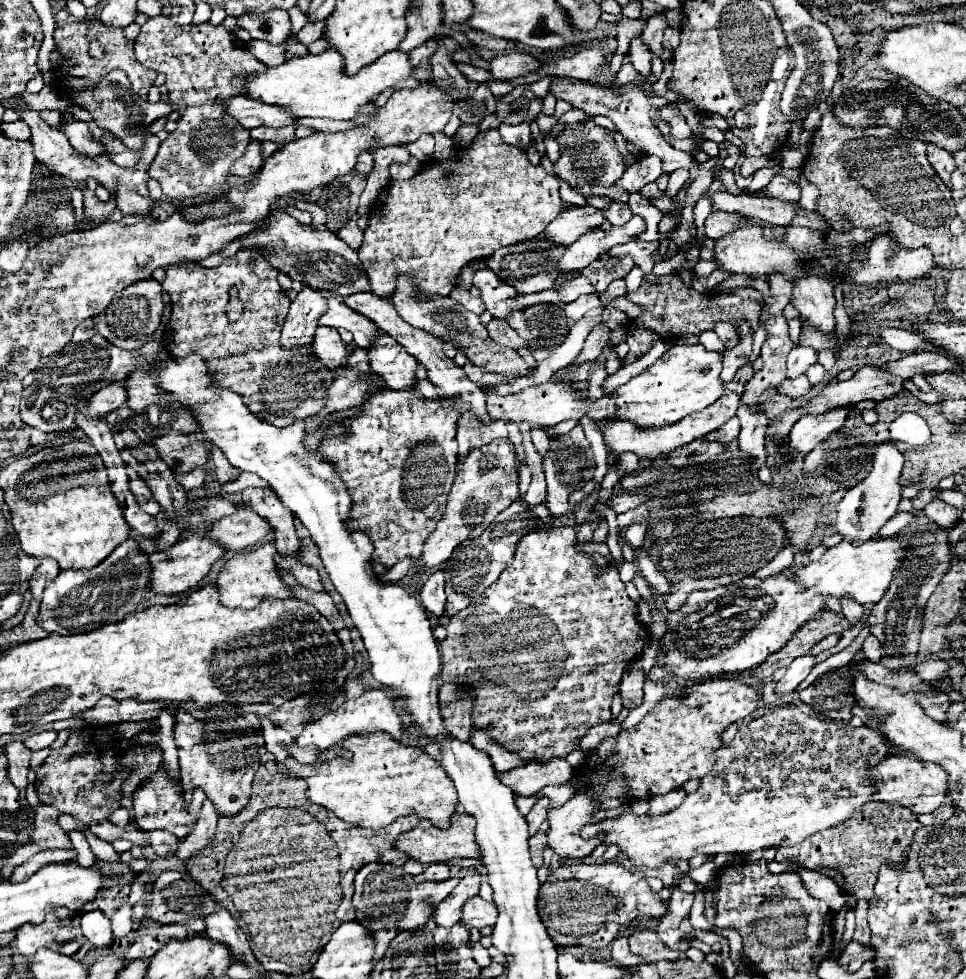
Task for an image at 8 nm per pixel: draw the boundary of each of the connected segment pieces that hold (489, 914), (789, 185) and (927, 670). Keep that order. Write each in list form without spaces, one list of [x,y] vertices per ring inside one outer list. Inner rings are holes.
[[[479,895],[471,897],[471,901],[467,901],[467,905],[463,905],[463,913],[461,913],[461,923],[465,927],[493,927],[497,921],[497,907],[493,903],[483,901]]]
[[[775,175],[771,179],[771,183],[761,189],[765,195],[769,197],[777,197],[777,199],[791,199],[791,201],[797,201],[799,199],[799,187],[787,179],[787,177],[781,177],[781,175]]]
[[[929,657],[925,661],[919,661],[915,665],[915,671],[919,673],[919,677],[923,677],[925,681],[943,681],[943,673],[949,669],[947,661],[941,661],[937,657]]]

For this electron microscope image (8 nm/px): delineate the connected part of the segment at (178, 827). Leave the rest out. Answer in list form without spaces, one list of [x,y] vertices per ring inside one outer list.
[[[163,763],[159,765],[159,769],[155,773],[151,773],[133,793],[131,793],[131,801],[133,801],[133,811],[135,811],[135,821],[137,827],[143,831],[153,831],[153,829],[165,829],[175,833],[179,839],[185,839],[185,835],[193,829],[195,819],[199,817],[199,809],[205,801],[205,793],[199,791],[193,793],[191,803],[185,803],[185,793],[179,785],[179,781],[173,781],[169,777],[169,773],[165,771]]]

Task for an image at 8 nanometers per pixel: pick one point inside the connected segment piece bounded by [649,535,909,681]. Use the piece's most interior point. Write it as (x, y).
(730, 629)

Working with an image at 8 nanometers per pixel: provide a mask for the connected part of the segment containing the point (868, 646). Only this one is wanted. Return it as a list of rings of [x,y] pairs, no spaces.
[[[869,635],[869,637],[865,639],[865,643],[863,643],[863,653],[865,653],[865,657],[867,657],[869,661],[879,661],[879,657],[881,657],[881,645],[879,645],[879,641],[877,641],[875,635]]]

